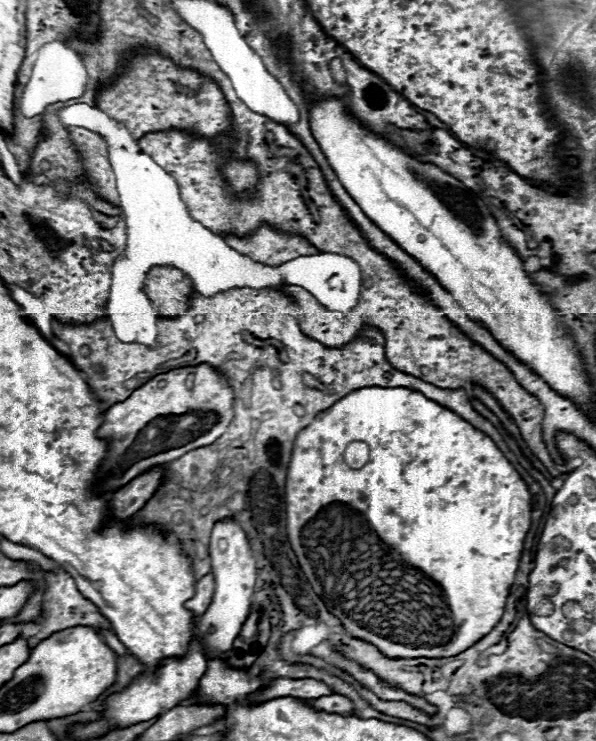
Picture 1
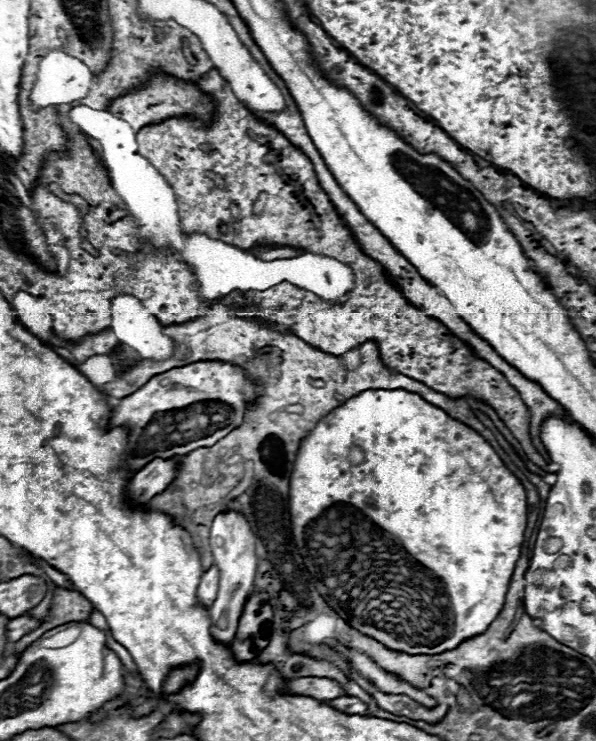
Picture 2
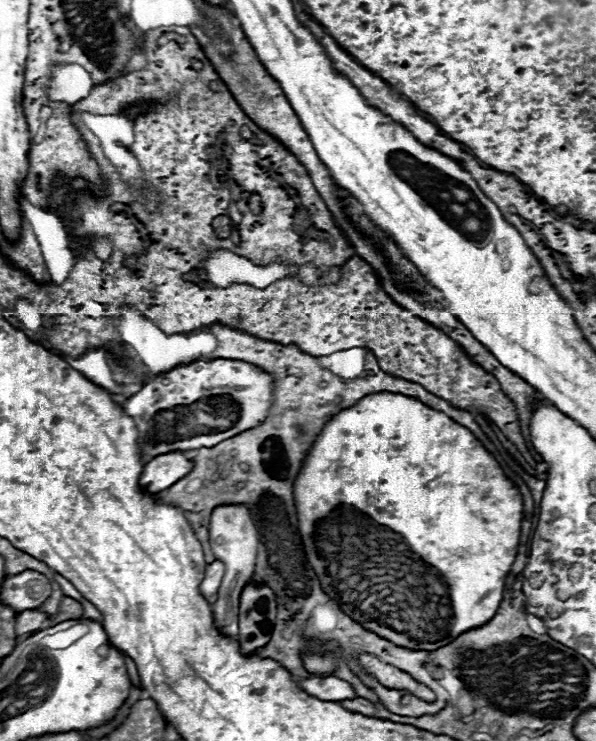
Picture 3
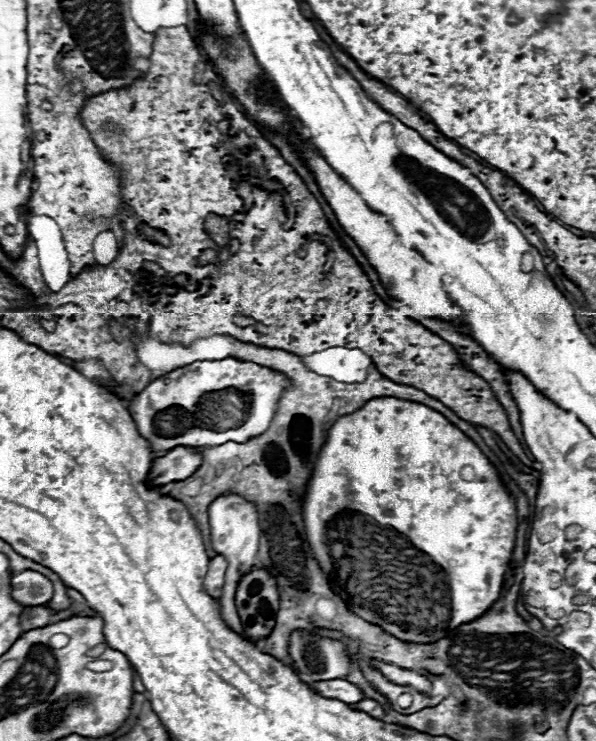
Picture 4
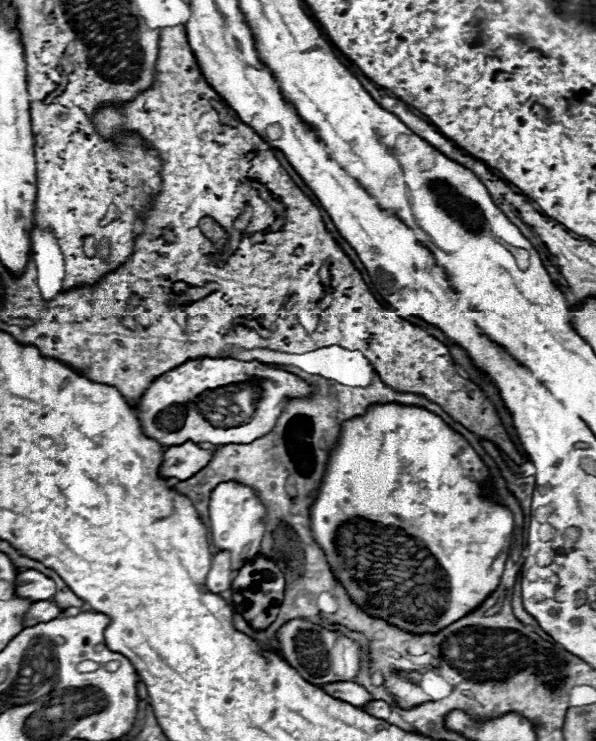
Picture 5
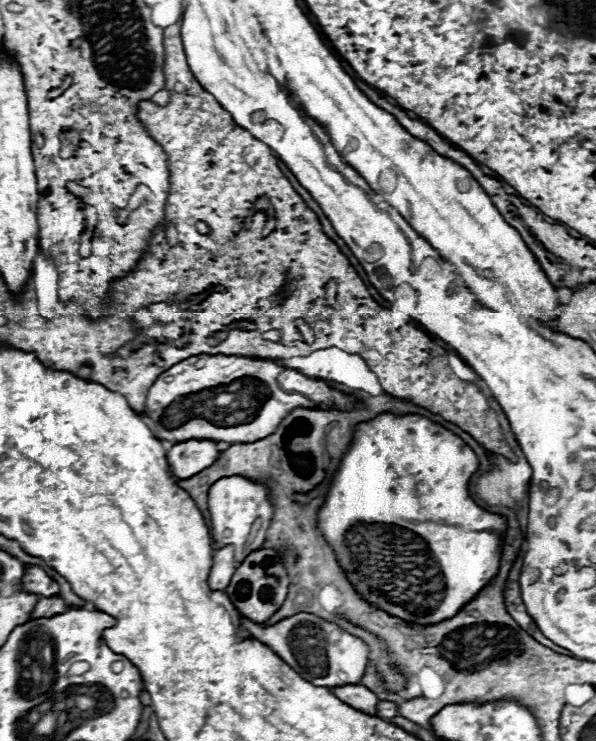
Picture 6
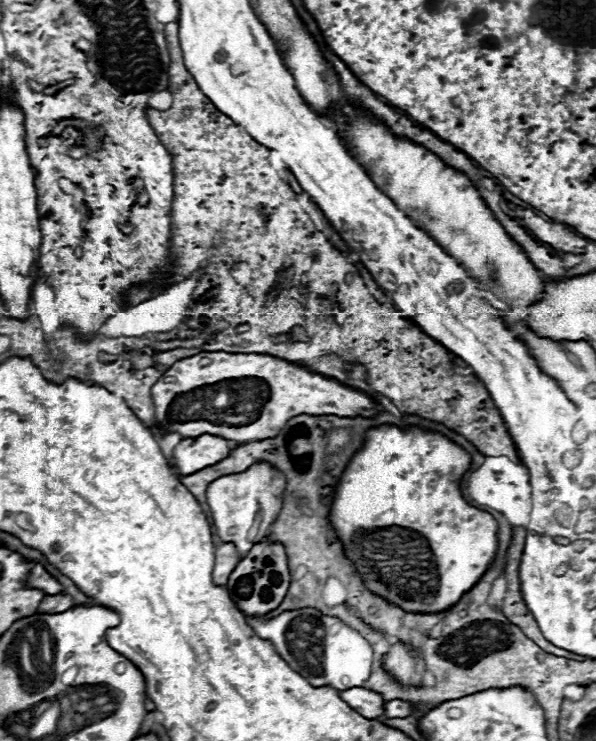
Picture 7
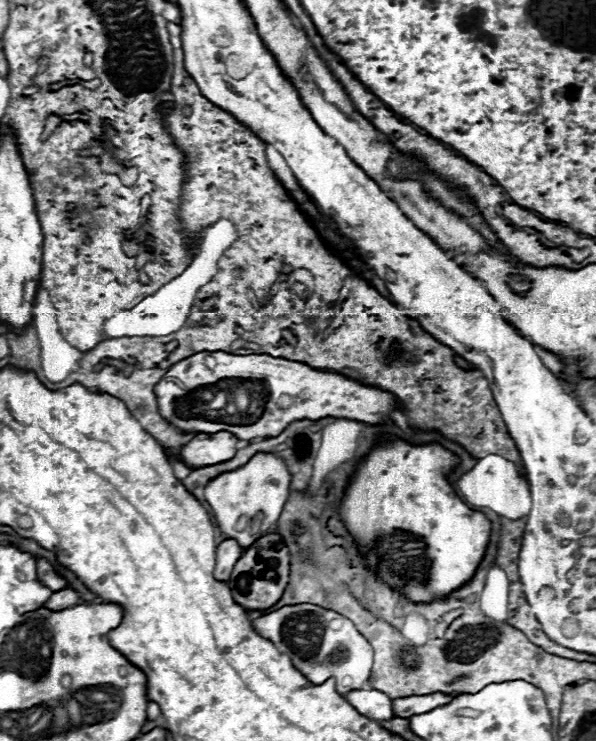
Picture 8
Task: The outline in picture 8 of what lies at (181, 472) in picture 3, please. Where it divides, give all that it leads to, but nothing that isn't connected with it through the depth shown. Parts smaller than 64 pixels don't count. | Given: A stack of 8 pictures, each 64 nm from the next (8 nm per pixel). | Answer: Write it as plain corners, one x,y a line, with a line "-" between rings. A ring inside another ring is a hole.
228,432
198,434
180,448
182,464
188,468
202,468
220,464
236,454
236,438

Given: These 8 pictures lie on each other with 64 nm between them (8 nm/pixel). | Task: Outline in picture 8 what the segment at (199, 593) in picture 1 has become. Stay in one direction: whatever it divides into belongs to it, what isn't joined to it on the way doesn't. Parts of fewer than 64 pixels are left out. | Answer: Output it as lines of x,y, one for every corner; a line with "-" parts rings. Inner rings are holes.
224,540
216,548
216,568
214,568
214,578
220,582
230,580
230,574
234,570
234,564
240,560
244,550
238,546
236,540

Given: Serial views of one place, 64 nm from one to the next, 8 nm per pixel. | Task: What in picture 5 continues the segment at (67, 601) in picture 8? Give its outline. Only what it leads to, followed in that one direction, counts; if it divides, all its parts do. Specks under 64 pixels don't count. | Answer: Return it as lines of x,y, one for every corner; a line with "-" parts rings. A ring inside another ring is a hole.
42,600
42,602
34,602
32,608
26,612
24,616
24,626
32,626
32,624
40,624
40,622
48,622
54,620
62,610
52,602
52,600

